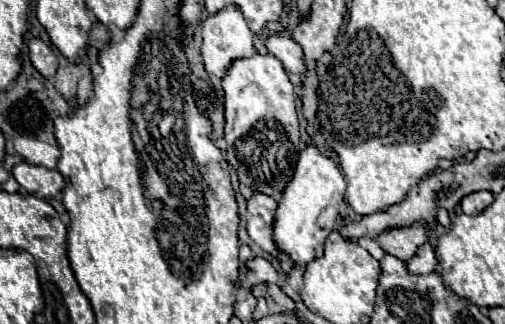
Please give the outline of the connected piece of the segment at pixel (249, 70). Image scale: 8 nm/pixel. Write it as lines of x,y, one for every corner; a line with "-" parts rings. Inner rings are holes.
255,53
255,57
235,59
225,69
221,83
225,91
225,119
227,119
225,141
231,147
229,157
237,157
237,145
245,143
251,137
251,131
263,119
275,119
283,127
287,141
299,145
299,119
295,111
295,91
277,57
273,55
261,57
261,53

